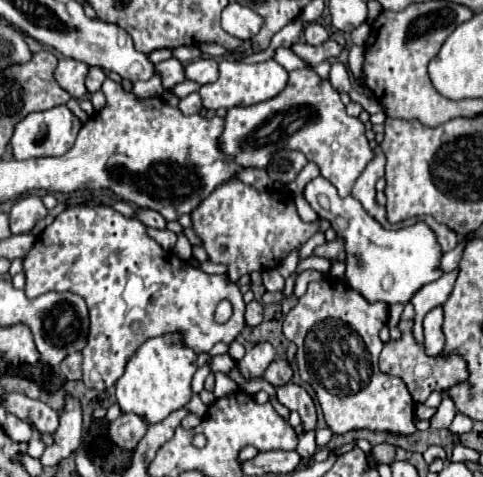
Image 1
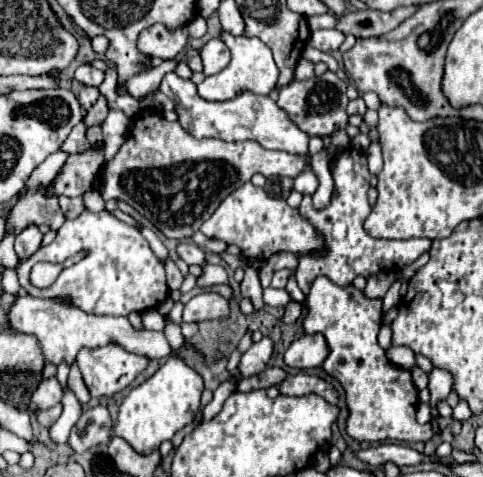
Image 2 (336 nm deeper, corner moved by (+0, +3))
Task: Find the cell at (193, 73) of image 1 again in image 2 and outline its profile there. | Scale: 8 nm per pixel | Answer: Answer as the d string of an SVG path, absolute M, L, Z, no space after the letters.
M219 38L209 40L201 48L201 60L203 60L203 74L205 76L217 74L229 64L229 48Z

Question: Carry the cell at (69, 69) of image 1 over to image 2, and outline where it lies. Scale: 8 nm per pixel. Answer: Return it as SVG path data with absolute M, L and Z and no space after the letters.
M83 64L75 70L75 80L79 80L85 86L99 86L103 82L103 72L89 64Z

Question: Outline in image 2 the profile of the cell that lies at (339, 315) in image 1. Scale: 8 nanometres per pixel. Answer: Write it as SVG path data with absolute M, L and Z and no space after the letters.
M317 276L311 284L311 292L307 296L307 314L303 318L303 334L323 334L327 340L329 354L323 362L325 374L335 378L345 394L347 394L347 424L345 430L353 440L359 442L383 442L383 440L399 440L399 442L427 442L433 432L431 424L417 424L415 408L417 408L417 388L411 380L411 372L397 368L385 358L385 350L377 342L377 334L381 328L381 300L365 298L361 290L355 286L337 286L327 276Z

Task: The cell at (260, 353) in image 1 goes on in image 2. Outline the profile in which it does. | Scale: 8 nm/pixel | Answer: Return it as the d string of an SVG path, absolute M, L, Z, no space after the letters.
M263 336L261 342L251 344L251 348L241 356L241 362L239 362L241 376L247 378L247 376L255 376L255 374L263 372L267 368L267 362L269 362L271 354L273 354L271 338Z

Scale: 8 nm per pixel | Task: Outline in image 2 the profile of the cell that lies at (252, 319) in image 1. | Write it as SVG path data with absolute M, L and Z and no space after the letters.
M215 292L193 296L183 310L183 322L225 320L225 318L229 318L229 300Z

